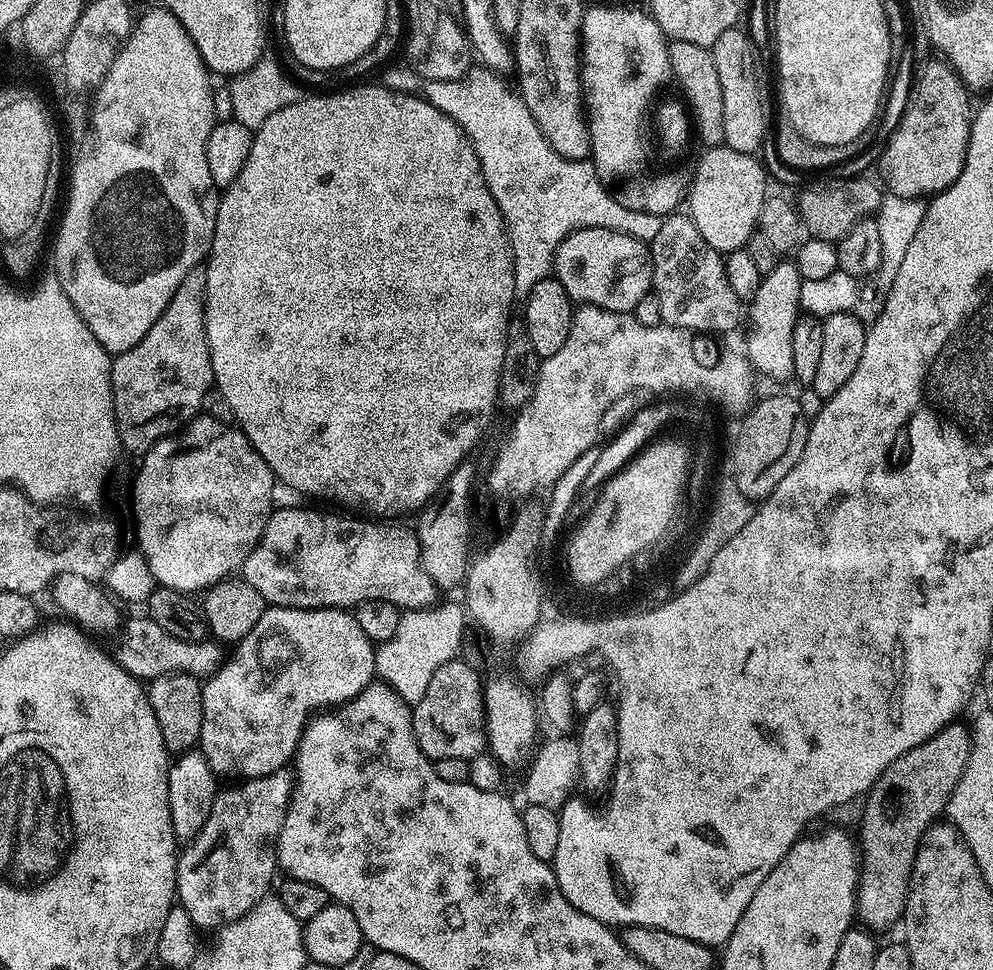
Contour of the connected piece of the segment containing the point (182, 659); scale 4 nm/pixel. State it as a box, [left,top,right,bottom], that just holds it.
[114,614,222,682]

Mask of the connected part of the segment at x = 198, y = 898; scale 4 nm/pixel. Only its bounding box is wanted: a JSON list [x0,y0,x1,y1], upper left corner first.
[176,768,294,930]

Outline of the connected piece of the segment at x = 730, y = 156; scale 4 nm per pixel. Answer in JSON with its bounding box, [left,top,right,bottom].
[686,146,766,252]

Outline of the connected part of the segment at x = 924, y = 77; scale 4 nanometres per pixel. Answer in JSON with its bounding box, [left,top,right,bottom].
[879,59,974,196]

